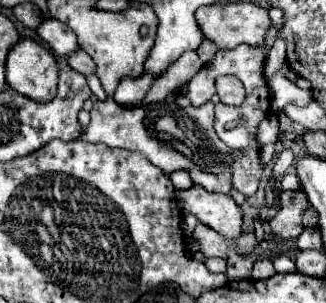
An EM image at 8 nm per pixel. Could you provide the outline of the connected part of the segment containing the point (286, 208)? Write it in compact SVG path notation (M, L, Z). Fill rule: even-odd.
M302 189L298 191L282 191L280 193L280 205L282 209L278 215L270 219L270 235L276 239L296 239L302 231L302 215L308 209L308 199Z

